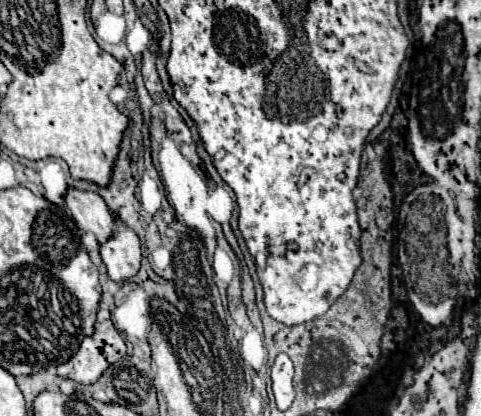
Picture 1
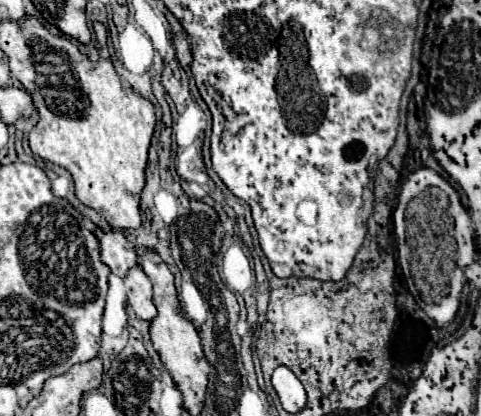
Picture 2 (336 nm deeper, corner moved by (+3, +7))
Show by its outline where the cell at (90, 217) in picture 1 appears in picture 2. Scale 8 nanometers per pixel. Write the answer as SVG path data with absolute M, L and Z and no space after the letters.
M108 231L98 241L102 261L110 267L114 275L124 277L130 267L138 265L138 253L134 251L132 243L128 243L122 231Z

